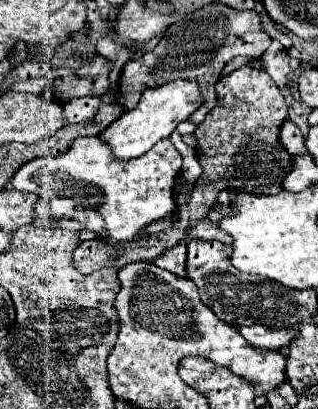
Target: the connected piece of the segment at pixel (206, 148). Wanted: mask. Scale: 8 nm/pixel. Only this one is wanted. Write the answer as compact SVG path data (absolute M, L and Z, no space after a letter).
M243 66L233 74L219 80L215 86L219 104L197 126L197 158L203 166L201 178L195 182L189 204L179 206L179 218L163 230L159 236L143 238L143 242L127 242L127 246L111 246L109 242L83 242L75 250L75 268L89 274L105 266L123 268L129 262L151 262L163 250L175 246L187 238L187 230L207 218L207 210L215 204L219 190L247 190L249 194L269 196L283 190L283 174L291 170L291 154L279 146L279 126L287 118L287 104L281 90L269 78L267 72Z

